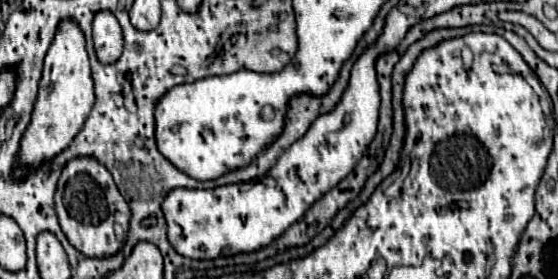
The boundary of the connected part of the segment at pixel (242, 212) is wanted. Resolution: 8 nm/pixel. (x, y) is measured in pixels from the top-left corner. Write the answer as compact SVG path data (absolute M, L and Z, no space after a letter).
M373 42L353 64L351 70L351 80L347 90L343 92L341 100L337 102L337 106L327 112L321 114L307 130L307 134L303 138L299 138L299 142L293 142L277 160L276 164L269 171L269 175L277 180L275 186L265 186L263 182L243 182L243 184L227 184L227 186L219 186L219 188L211 188L211 190L187 190L187 188L175 188L171 190L161 208L167 220L167 238L171 242L171 246L187 256L187 258L197 258L197 260L205 260L205 258L217 258L223 252L255 252L263 246L267 246L267 242L271 242L271 238L275 238L275 234L283 234L283 230L287 230L287 226L291 226L291 222L297 222L299 218L303 218L307 206L311 206L315 200L319 200L327 190L331 190L331 186L335 186L339 180L343 180L355 166L355 162L359 160L359 154L363 154L363 150L367 148L367 142L371 142L371 138L375 136L375 126L377 126L377 116L379 116L379 84L377 84L377 76L375 76L375 58L379 54L383 54L383 50L389 48L381 48L381 42Z

